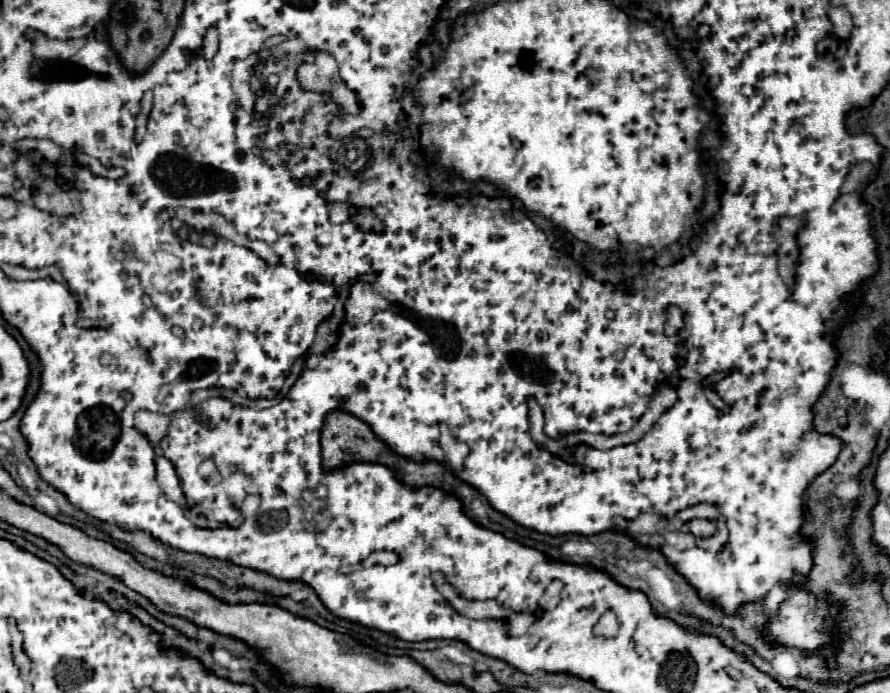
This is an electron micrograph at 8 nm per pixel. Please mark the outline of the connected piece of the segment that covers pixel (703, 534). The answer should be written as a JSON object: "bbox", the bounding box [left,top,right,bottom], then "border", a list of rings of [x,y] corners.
{"bbox":[683,519,717,539],"border":[[[693,519],[683,525],[685,532],[692,533],[697,539],[711,537],[717,532],[717,523],[709,519]]]}

